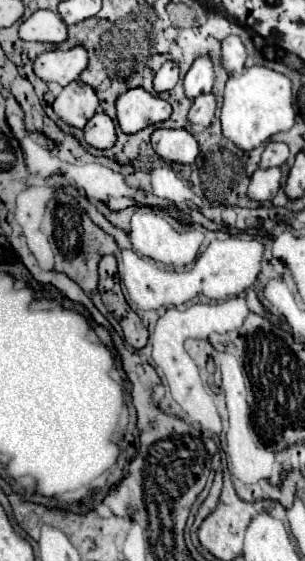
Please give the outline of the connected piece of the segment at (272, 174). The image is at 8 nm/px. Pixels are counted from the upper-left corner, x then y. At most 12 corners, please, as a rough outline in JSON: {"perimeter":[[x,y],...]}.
{"perimeter":[[258,168],[248,196],[258,202],[280,190],[280,168]]}

